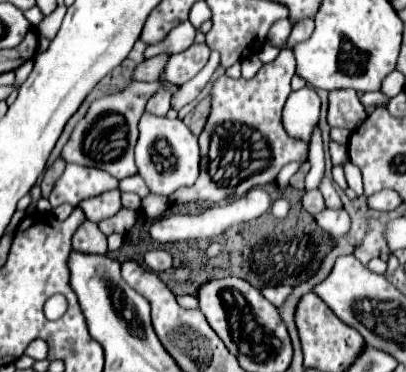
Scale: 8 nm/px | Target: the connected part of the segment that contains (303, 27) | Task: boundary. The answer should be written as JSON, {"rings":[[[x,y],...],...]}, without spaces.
{"rings":[[[311,19],[301,21],[299,25],[295,25],[295,27],[293,27],[291,37],[287,39],[287,47],[289,47],[289,49],[293,49],[297,43],[307,41],[307,37],[311,37],[311,33],[313,33],[313,21],[311,21]]]}

